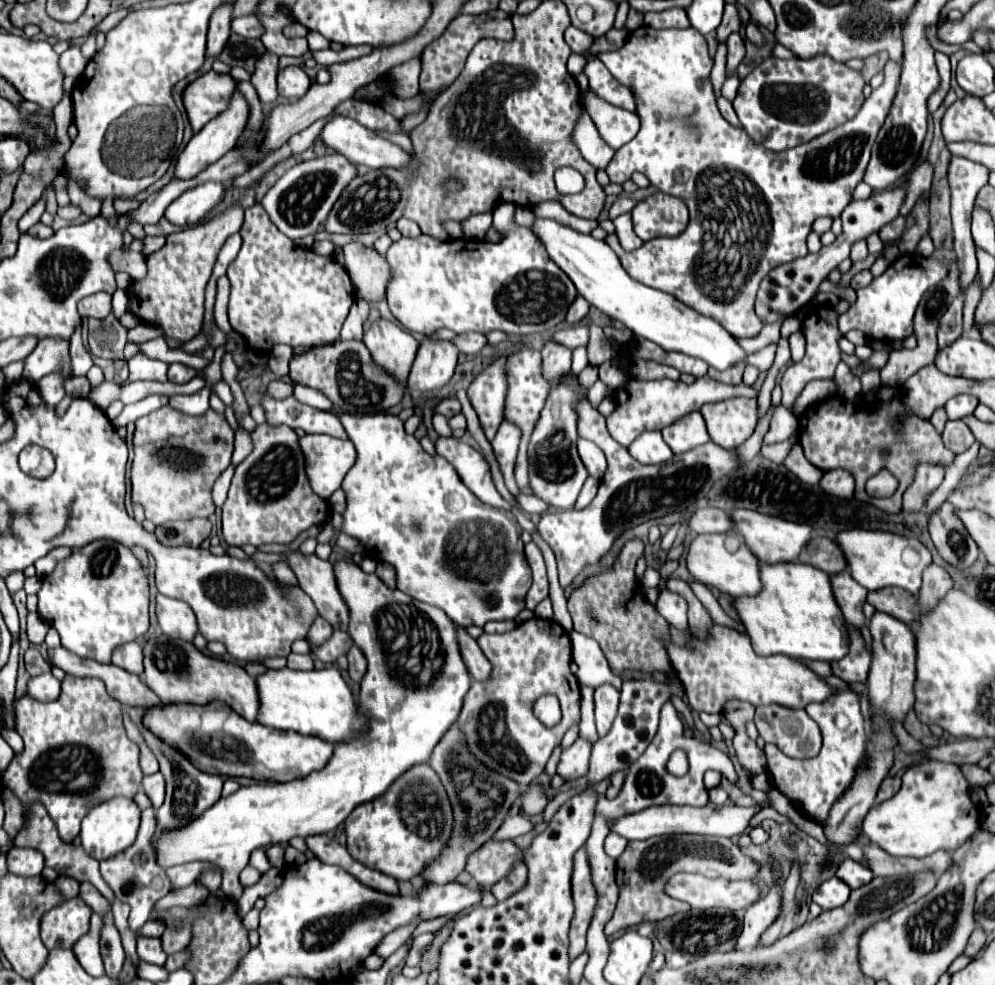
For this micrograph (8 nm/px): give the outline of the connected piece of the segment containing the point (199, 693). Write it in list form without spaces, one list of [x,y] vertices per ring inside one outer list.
[[[166,635],[148,639],[144,643],[144,683],[160,697],[162,703],[206,705],[210,701],[222,701],[244,719],[256,721],[256,681],[240,665],[200,653],[194,643],[178,641]]]

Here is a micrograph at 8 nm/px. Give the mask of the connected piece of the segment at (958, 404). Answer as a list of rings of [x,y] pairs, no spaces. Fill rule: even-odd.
[[[956,395],[946,403],[948,419],[962,419],[966,415],[972,415],[978,405],[978,399],[972,395]]]

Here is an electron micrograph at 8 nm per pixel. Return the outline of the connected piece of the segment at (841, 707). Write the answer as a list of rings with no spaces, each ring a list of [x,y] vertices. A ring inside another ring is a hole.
[[[844,691],[828,697],[822,703],[812,703],[806,707],[806,713],[818,723],[822,731],[822,749],[812,759],[792,759],[778,751],[776,745],[768,743],[764,747],[768,759],[768,771],[774,777],[776,789],[782,791],[790,801],[800,805],[804,813],[816,823],[824,823],[832,803],[848,789],[856,769],[864,765],[868,753],[868,733],[866,721],[860,713],[860,693]]]

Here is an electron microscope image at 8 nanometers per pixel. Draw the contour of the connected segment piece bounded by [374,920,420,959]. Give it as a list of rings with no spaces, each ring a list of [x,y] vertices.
[[[414,921],[410,925],[404,925],[404,927],[398,927],[398,929],[394,929],[394,931],[390,931],[380,943],[378,943],[378,947],[374,949],[374,953],[378,955],[378,957],[382,957],[382,959],[388,959],[398,947],[402,947],[404,945],[404,941],[412,935],[412,931],[415,930],[420,921]]]

